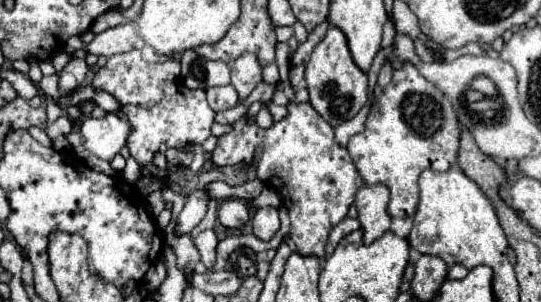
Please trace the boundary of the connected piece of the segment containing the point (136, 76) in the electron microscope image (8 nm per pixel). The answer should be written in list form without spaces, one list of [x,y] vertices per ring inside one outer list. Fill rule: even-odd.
[[[129,51],[129,53],[109,57],[105,67],[101,67],[97,71],[91,85],[97,91],[111,93],[121,105],[137,105],[137,107],[149,109],[155,103],[159,103],[159,99],[163,99],[163,87],[161,87],[159,79],[153,75],[149,63],[141,57],[141,51]]]

